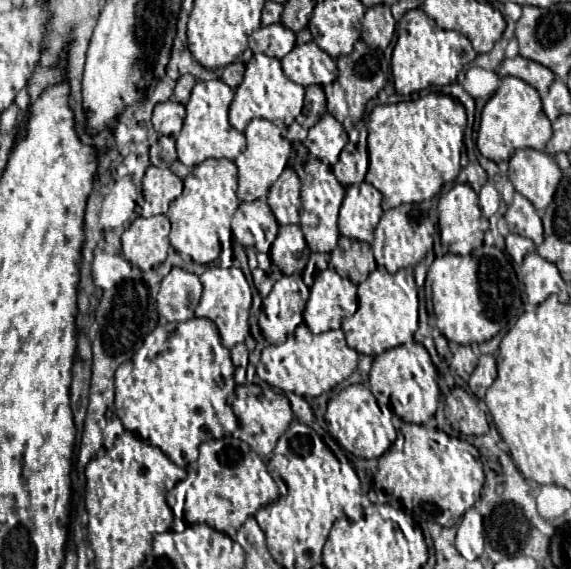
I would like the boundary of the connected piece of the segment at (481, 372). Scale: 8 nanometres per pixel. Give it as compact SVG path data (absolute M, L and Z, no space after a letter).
M480 355L480 363L468 379L470 391L478 399L484 399L484 393L494 383L494 379L496 379L496 359L492 355Z

